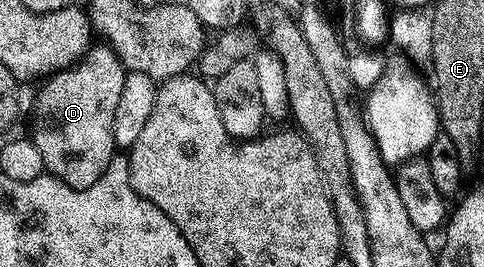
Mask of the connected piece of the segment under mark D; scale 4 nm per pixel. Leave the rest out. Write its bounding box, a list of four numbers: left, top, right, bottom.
[29,42,125,188]

